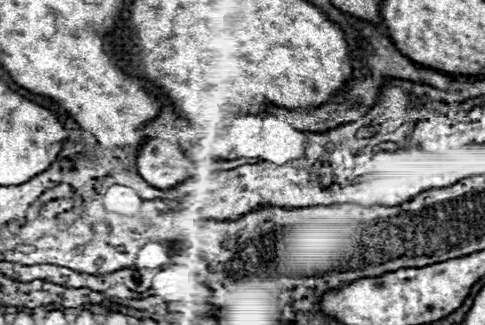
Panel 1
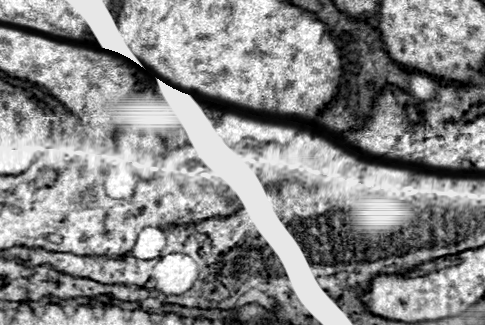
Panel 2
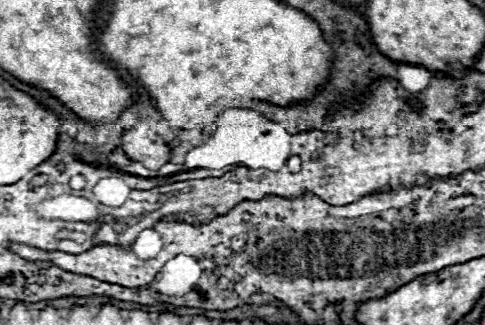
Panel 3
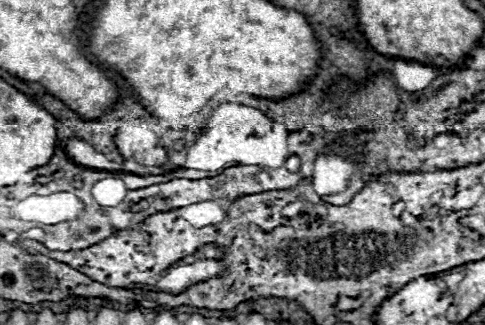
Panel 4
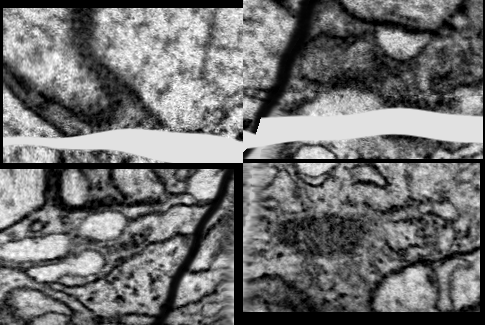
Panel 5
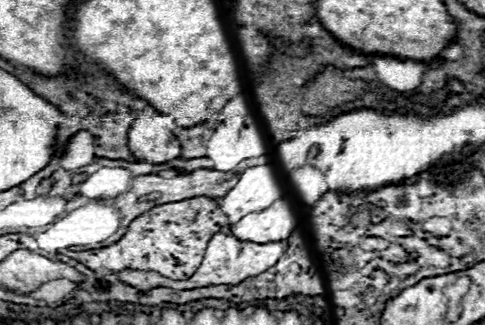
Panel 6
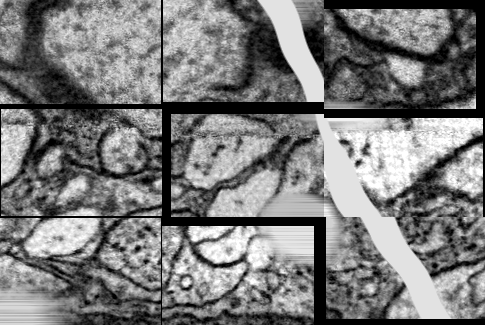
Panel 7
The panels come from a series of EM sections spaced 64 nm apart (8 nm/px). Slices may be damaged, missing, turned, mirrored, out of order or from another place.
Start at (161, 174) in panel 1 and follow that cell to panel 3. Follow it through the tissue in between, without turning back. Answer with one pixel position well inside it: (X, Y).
(146, 146)

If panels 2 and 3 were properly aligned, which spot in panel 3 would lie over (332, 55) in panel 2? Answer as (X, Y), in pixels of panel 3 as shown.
(331, 51)

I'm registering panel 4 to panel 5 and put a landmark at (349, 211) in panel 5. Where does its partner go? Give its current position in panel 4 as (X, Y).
(368, 231)

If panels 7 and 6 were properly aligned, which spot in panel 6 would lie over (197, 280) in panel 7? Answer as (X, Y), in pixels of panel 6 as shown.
(236, 260)

